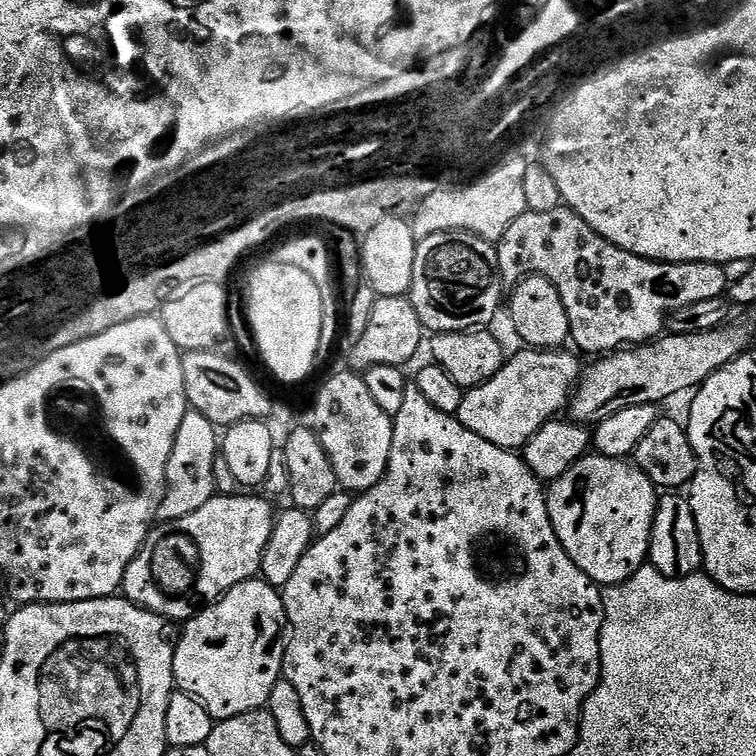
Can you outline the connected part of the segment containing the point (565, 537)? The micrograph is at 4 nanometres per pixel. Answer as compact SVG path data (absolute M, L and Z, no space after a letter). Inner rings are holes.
M589 454L570 470L566 470L566 474L562 474L562 478L551 481L546 495L548 497L548 513L550 514L550 522L554 526L554 534L558 534L558 542L562 542L566 554L570 554L574 566L578 566L578 570L582 570L582 574L586 574L598 585L607 586L626 582L639 568L645 567L646 561L649 559L648 548L652 545L652 523L656 517L658 489L650 477L641 468L636 467L635 463L629 462L627 459L615 460L609 456Z

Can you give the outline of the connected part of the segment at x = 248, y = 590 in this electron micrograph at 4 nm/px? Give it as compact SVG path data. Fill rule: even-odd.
M262 578L234 586L221 600L207 605L183 625L174 654L174 684L206 706L213 721L261 711L270 690L282 679L286 633L284 597Z

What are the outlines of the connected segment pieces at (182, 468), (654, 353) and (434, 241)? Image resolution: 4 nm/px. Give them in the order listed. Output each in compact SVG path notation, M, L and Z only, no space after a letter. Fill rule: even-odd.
M188 411L182 418L182 426L178 426L170 462L166 466L166 487L160 503L159 519L161 521L186 518L194 514L194 510L202 510L202 506L206 506L206 502L210 502L212 497L217 495L214 482L214 462L217 455L217 425L210 423L200 412Z
M729 322L706 334L673 336L664 334L647 346L631 350L617 350L605 355L592 369L585 371L566 409L566 416L573 424L595 426L610 414L643 404L663 405L663 400L679 392L691 393L710 378L719 368L725 368L739 356L745 355L752 344L752 332L744 324Z
M439 232L419 241L414 254L414 278L410 299L422 326L429 333L470 332L484 330L496 316L500 303L505 303L506 285L500 277L496 244L472 232Z

